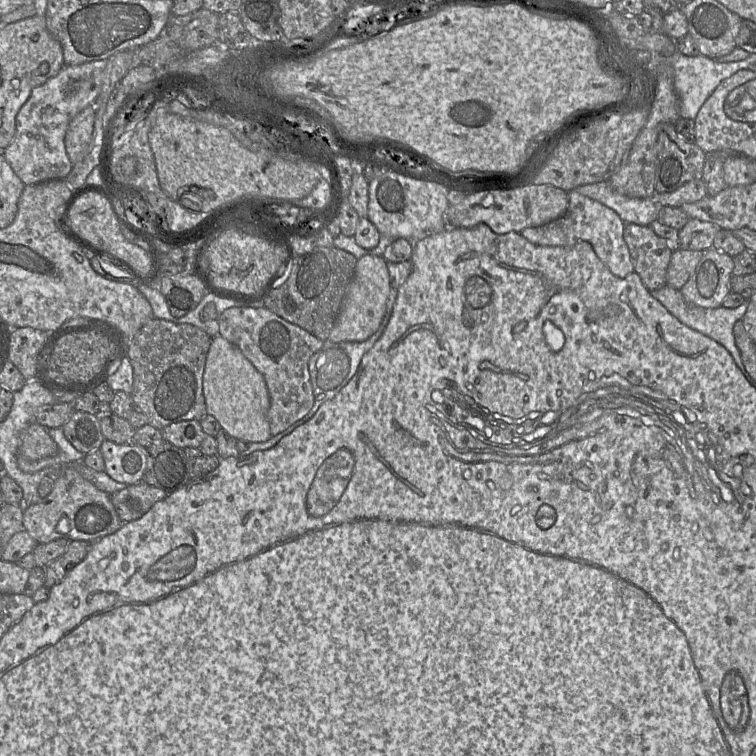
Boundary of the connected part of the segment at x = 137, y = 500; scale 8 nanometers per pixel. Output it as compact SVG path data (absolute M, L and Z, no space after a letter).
M140 481L109 495L119 518L125 523L142 517L156 502L164 499L167 493Z

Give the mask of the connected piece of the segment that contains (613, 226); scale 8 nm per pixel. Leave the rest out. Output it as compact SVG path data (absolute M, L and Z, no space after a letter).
M576 189L567 193L569 205L562 217L542 226L525 228L521 234L528 241L542 246L573 246L578 241L589 242L598 258L615 276L623 278L634 272L633 261L623 237L625 223L619 215Z

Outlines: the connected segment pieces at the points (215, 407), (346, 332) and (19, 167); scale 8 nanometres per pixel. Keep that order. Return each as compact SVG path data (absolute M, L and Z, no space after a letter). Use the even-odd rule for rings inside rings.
M220 335L212 338L206 357L203 375L203 395L207 414L215 417L222 429L232 437L247 443L265 442L272 437L268 420L270 397L262 374L243 355L237 346Z
M364 255L359 258L328 339L333 342L361 342L371 337L381 325L389 293L390 276L383 256Z
M107 59L85 62L79 65L64 65L56 76L32 90L28 100L16 116L14 138L4 149L6 161L25 186L50 180L65 180L69 175L73 166L64 144L65 133L71 120L84 108L93 105L96 101L101 90L102 73L106 65Z

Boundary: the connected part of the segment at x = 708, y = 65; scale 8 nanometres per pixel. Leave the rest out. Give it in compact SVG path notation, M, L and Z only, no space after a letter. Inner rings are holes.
M676 52L669 58L664 58L671 67L673 73L673 86L679 99L680 117L695 120L700 108L719 84L732 76L734 73L744 69L755 69L755 65L747 59L735 62L718 62L704 55L686 56Z

